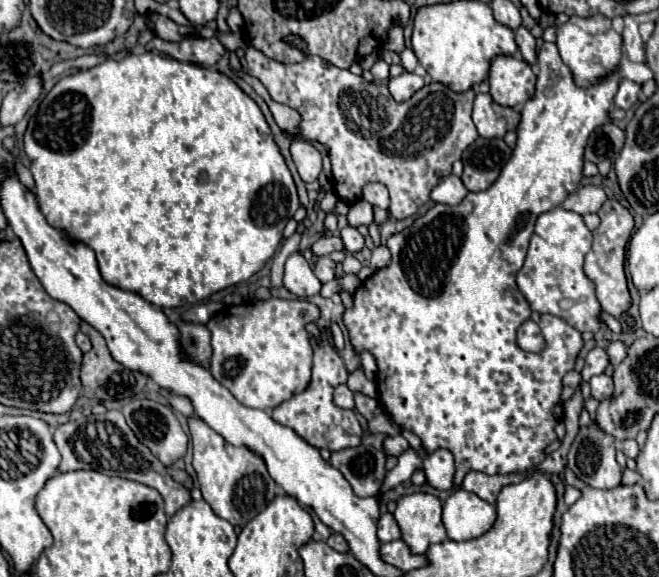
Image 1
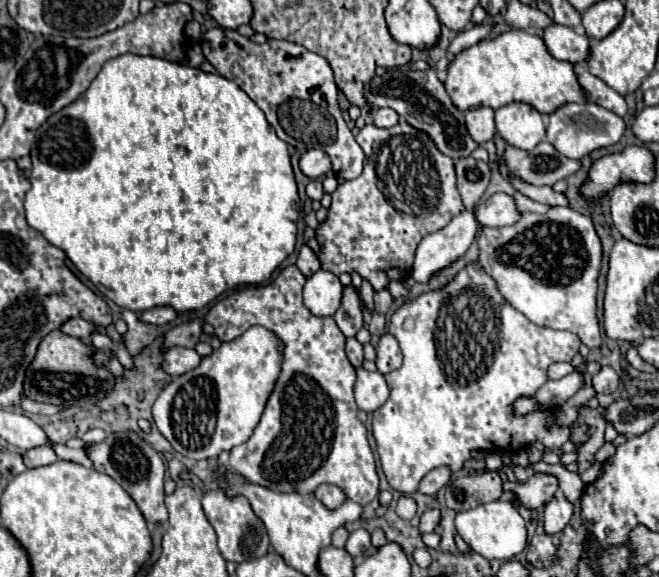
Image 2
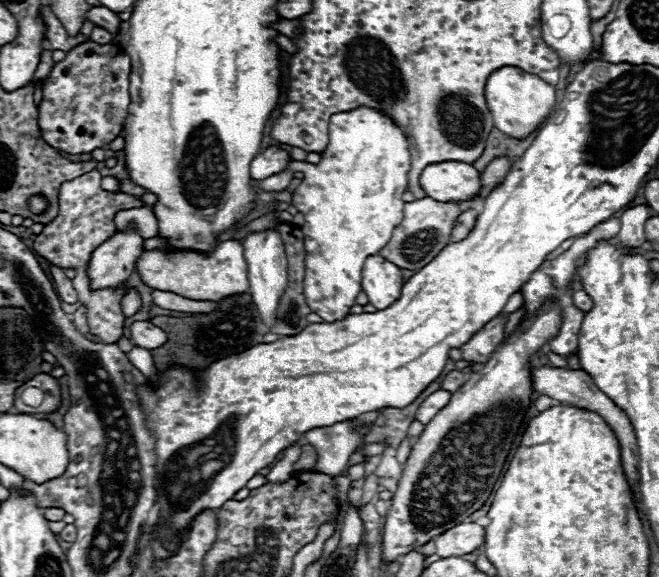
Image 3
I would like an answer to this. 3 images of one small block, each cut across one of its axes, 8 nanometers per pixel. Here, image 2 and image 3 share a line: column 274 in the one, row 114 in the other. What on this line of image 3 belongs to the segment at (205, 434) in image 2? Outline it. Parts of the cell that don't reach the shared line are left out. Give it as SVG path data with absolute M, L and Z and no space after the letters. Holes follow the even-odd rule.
M356 108L356 110L350 110L350 112L340 112L340 114L334 114L330 118L330 128L328 128L328 148L326 152L322 154L322 160L320 164L312 166L312 164L298 164L300 172L304 174L304 180L302 184L296 188L294 192L294 206L298 208L298 212L304 214L306 222L302 226L302 232L304 232L304 246L306 246L306 274L304 274L304 298L310 306L310 310L314 314L318 314L324 322L336 322L336 320L344 320L348 314L350 314L350 308L356 304L356 296L358 292L362 290L360 286L360 272L362 272L362 266L366 262L368 256L372 254L378 254L390 240L392 236L392 230L402 222L402 208L404 208L404 200L402 200L402 194L406 192L408 188L408 170L410 170L410 152L408 152L408 140L406 136L400 132L400 128L390 120L386 118L384 114L376 112L376 110L370 110L370 108Z

